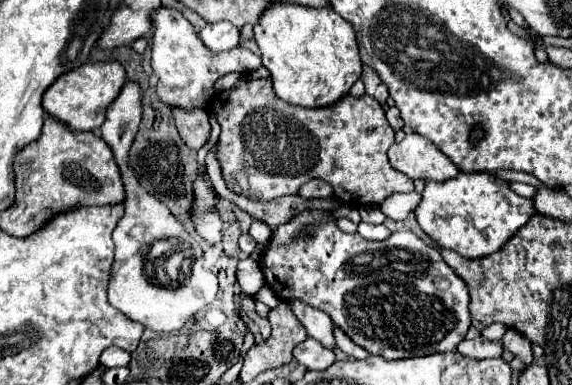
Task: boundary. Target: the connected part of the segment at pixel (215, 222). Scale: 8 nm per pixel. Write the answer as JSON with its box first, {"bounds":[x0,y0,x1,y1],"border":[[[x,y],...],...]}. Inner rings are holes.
{"bounds":[193,179,223,245],"border":[[[205,179],[195,181],[195,205],[193,205],[193,225],[197,233],[207,239],[213,245],[219,245],[223,239],[223,221],[219,219],[217,205],[215,205],[215,195],[205,183]]]}

